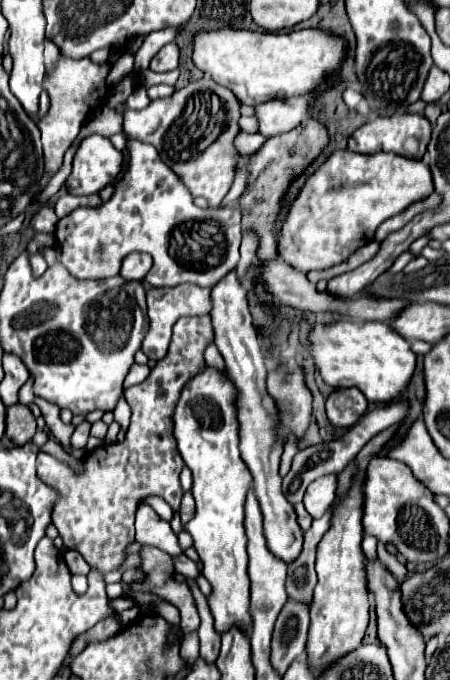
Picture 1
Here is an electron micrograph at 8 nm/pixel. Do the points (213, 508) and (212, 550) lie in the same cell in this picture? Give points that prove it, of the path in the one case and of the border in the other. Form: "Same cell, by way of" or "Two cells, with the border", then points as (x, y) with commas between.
Same cell, by way of (216, 528)

